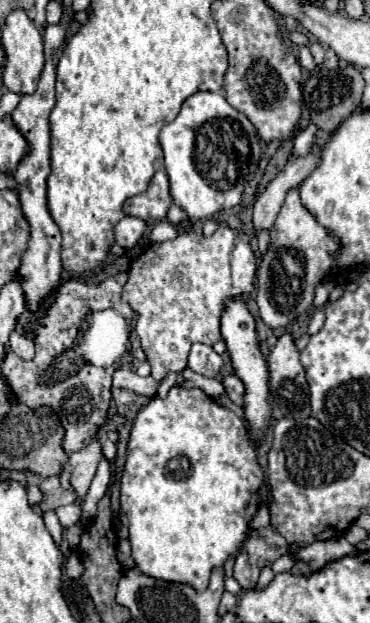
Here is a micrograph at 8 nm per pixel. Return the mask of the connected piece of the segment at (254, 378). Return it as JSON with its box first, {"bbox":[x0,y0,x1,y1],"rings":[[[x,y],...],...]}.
{"bbox":[222,298,270,440],"rings":[[[236,298],[236,300],[230,300],[226,304],[226,310],[222,314],[222,338],[226,342],[226,348],[228,348],[234,372],[236,372],[236,376],[240,380],[244,380],[244,386],[246,386],[246,394],[244,394],[246,420],[250,424],[252,434],[262,440],[264,430],[268,426],[266,420],[270,418],[270,406],[268,406],[268,368],[266,368],[266,360],[260,354],[260,346],[258,346],[258,338],[256,338],[256,324],[254,324],[252,314],[248,312],[248,306],[246,306],[244,298]]]}

